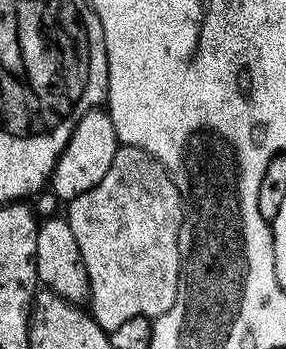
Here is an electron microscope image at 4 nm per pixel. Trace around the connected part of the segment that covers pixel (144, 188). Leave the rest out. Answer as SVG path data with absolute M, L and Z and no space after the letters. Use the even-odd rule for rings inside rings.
M117 146L105 177L94 189L69 202L66 218L78 241L82 265L88 274L90 313L110 333L131 317L155 319L165 315L182 290L182 243L180 226L184 223L184 199L173 176L153 156L138 146Z

